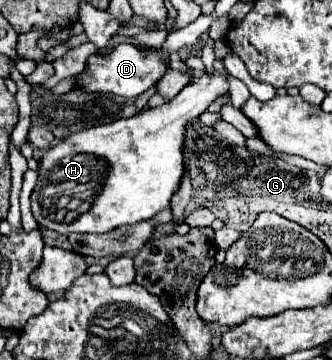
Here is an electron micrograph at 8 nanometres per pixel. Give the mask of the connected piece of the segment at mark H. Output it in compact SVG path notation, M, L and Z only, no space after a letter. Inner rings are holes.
M227 70L205 72L203 76L189 82L171 102L159 108L147 108L131 118L121 118L105 126L93 126L81 130L81 134L71 134L69 138L55 142L39 158L39 180L31 192L31 212L41 228L49 228L57 234L69 236L71 232L97 232L105 234L123 224L135 224L141 220L151 220L157 212L169 206L181 176L183 176L183 146L185 146L185 124L207 110L207 106L219 96L229 92ZM43 194L55 194L49 202L41 204Z

